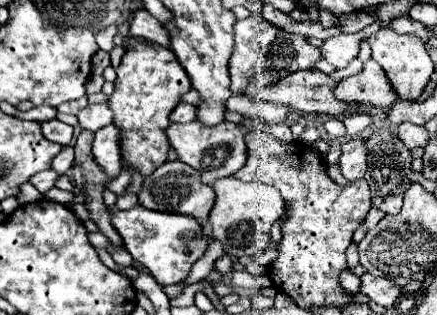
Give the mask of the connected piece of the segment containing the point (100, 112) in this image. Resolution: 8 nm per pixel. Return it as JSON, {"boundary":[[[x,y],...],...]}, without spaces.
{"boundary":[[[89,104],[79,114],[79,126],[89,132],[97,132],[103,126],[109,126],[113,122],[113,114],[107,104]]]}

